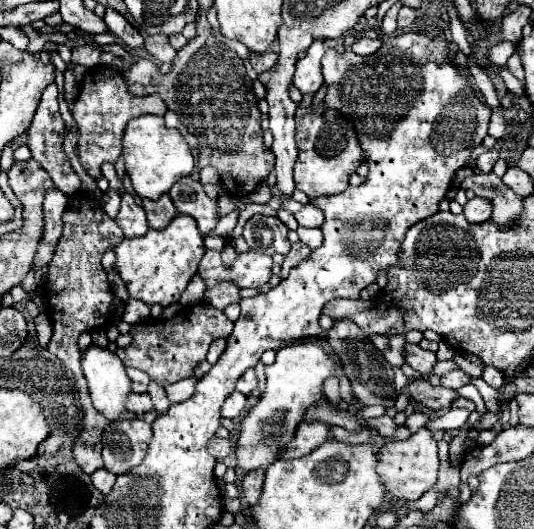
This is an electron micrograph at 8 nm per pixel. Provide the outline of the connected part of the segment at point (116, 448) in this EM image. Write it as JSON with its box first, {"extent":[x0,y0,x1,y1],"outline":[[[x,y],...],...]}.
{"extent":[102,420,152,474],"outline":[[[120,420],[106,428],[102,436],[104,468],[112,474],[124,474],[138,466],[146,454],[152,428],[144,420]]]}

